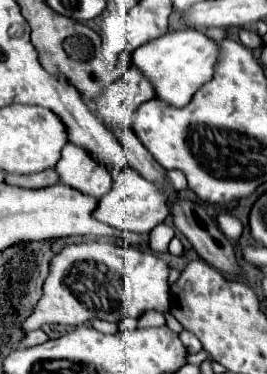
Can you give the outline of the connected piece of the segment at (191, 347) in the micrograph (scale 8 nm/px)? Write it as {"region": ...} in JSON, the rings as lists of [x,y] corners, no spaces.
{"region":[[[182,330],[182,332],[180,332],[180,340],[186,344],[188,354],[196,354],[196,352],[202,350],[202,342],[200,342],[192,332],[188,332],[188,330]]]}

